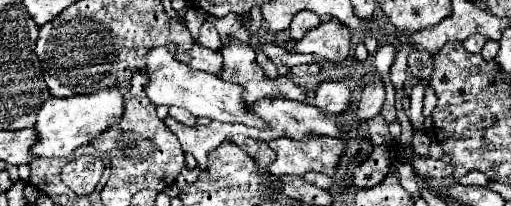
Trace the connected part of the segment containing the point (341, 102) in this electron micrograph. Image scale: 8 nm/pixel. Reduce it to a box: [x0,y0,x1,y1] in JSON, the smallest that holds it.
[312,82,350,114]

